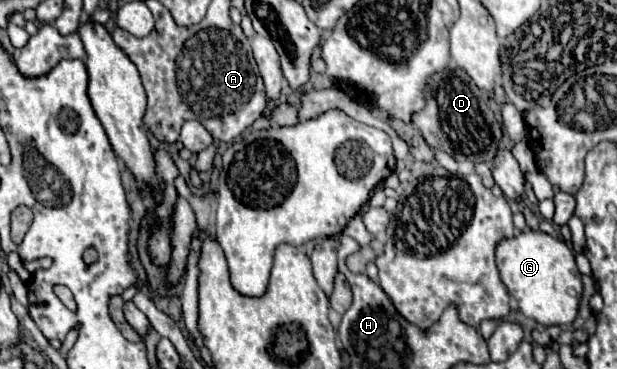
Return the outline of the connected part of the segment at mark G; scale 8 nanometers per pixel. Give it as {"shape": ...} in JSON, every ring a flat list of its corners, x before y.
{"shape":[[526,230,498,244,496,264,504,286,518,300,518,308,526,318,542,326,568,326,574,322,582,298,582,274,564,240,556,240,538,230]]}

